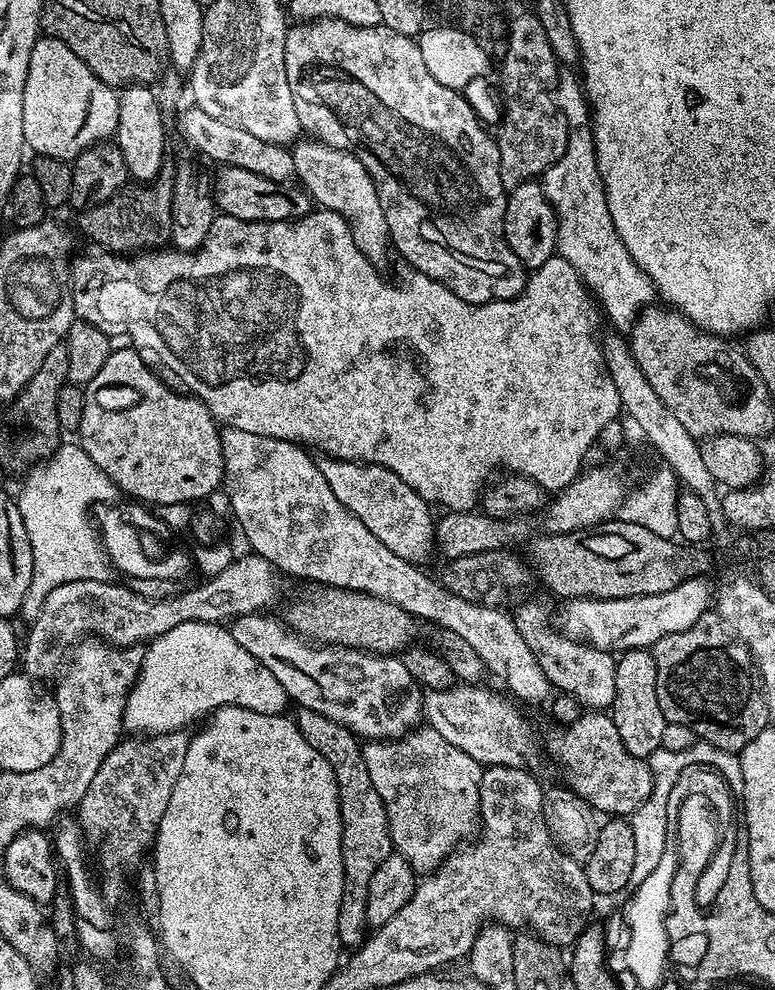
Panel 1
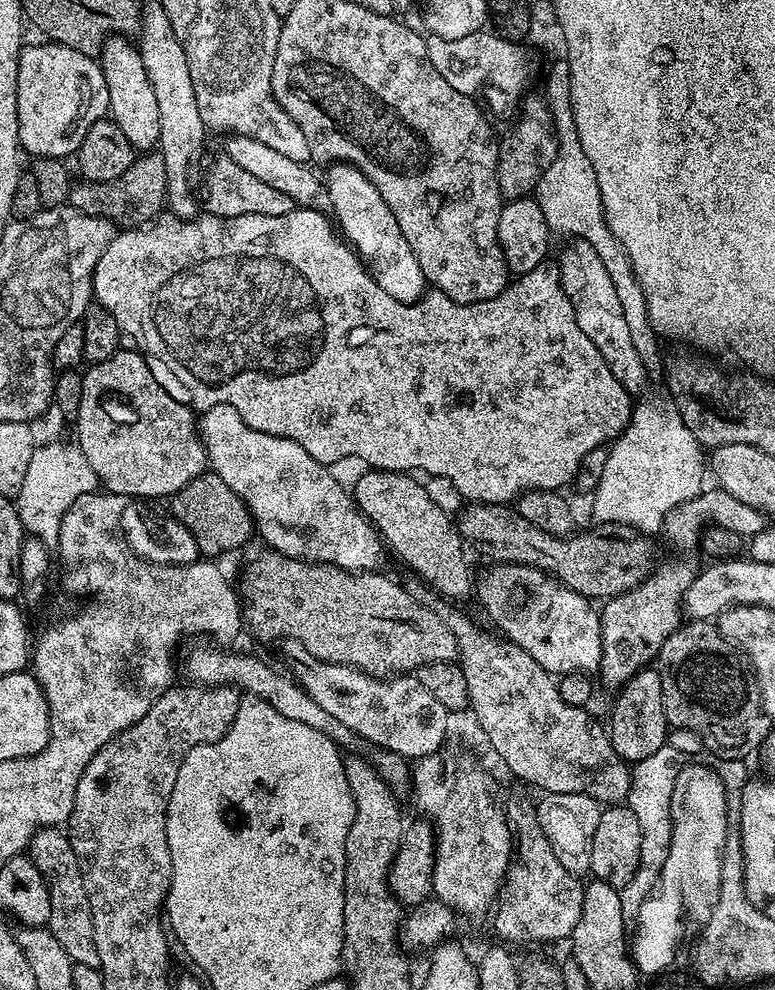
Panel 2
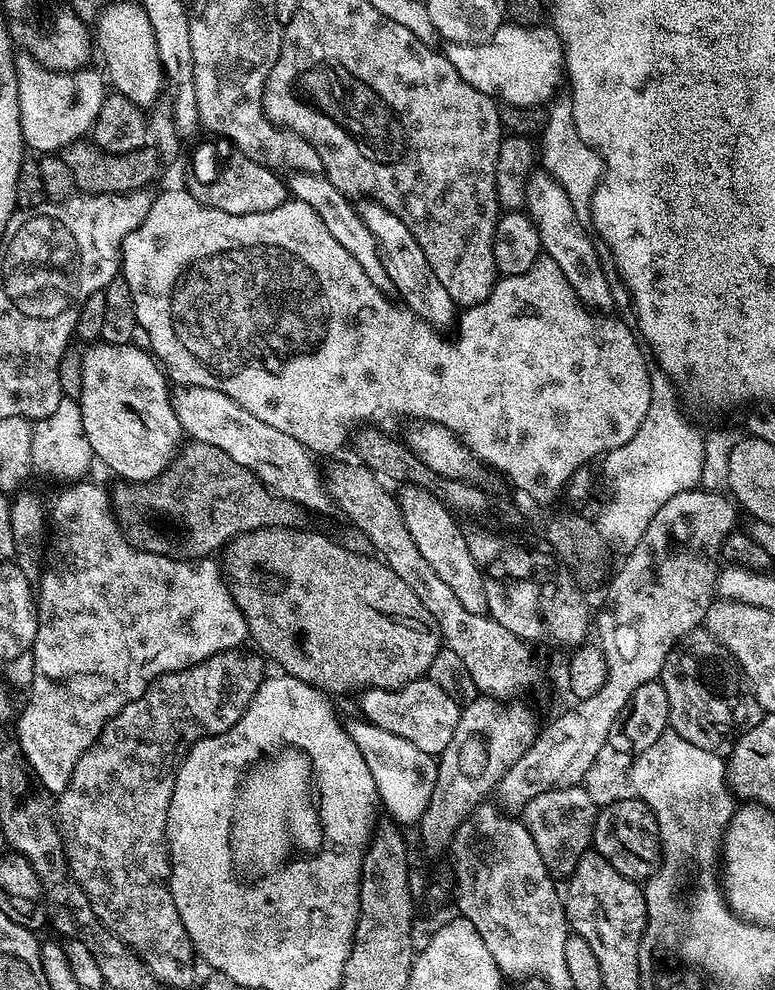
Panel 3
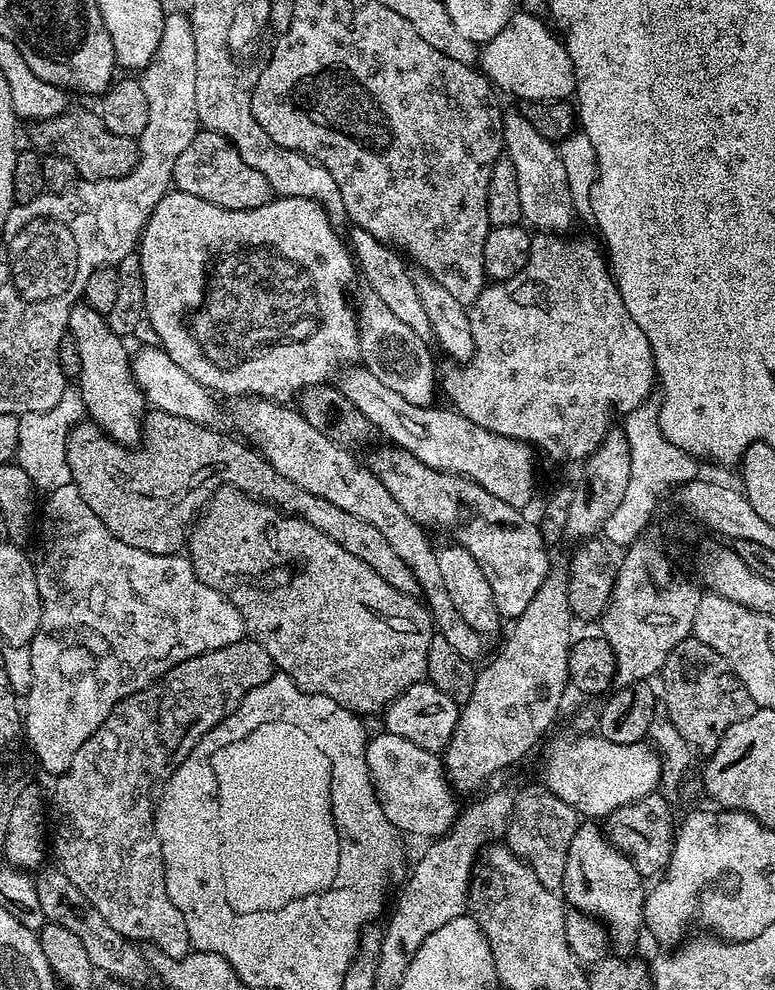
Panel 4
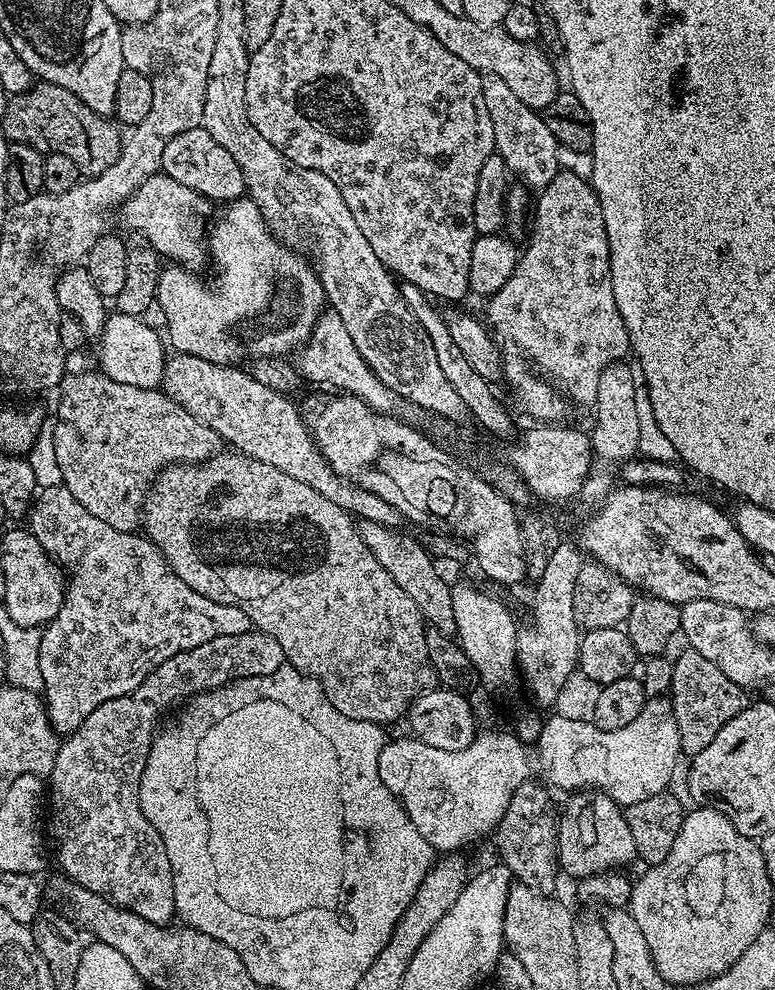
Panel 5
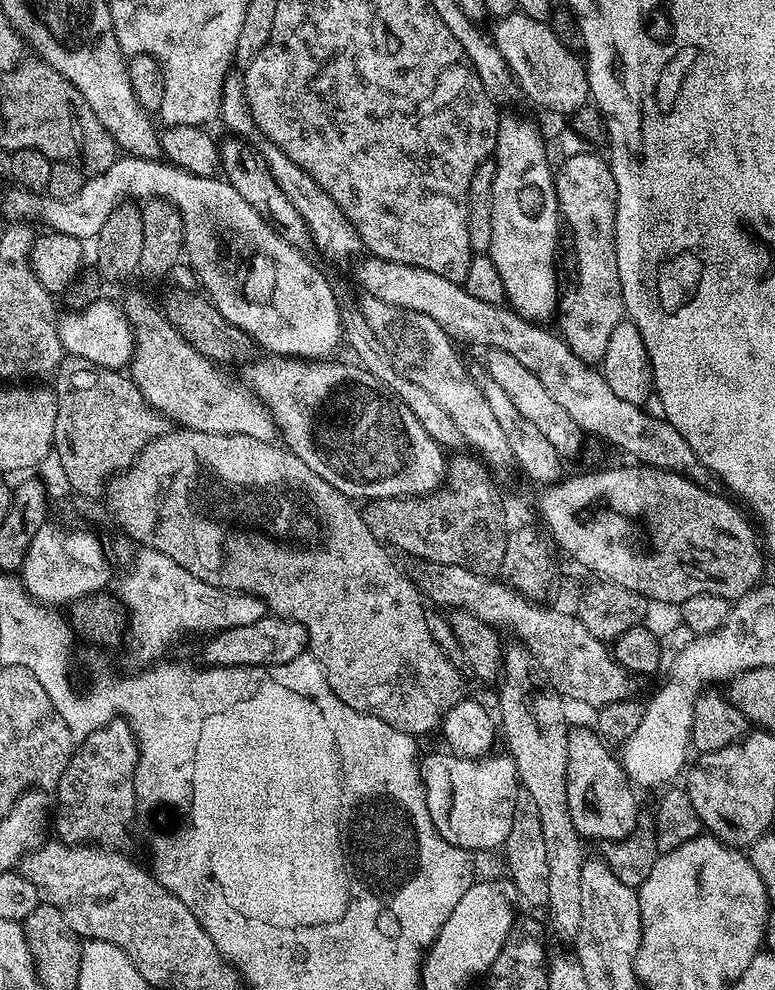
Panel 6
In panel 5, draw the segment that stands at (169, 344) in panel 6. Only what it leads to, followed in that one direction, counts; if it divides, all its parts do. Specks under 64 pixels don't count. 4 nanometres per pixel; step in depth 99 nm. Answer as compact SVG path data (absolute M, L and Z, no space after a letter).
M187 354L173 357L164 365L163 391L174 402L190 410L198 422L210 426L225 445L258 462L266 462L266 466L274 466L274 470L290 474L290 478L298 478L298 482L306 482L306 486L318 490L318 494L330 498L334 506L342 506L342 510L351 512L353 517L389 526L401 523L400 513L390 506L390 502L382 502L378 494L348 483L333 470L316 449L301 409L297 405L295 408L285 393L262 386L262 382L252 377L251 371L240 366L206 362L206 358Z

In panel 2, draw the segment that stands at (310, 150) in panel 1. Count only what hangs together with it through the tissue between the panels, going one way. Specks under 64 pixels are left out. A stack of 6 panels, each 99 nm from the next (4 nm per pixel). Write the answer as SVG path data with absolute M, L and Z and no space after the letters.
M333 163L322 179L328 187L331 211L343 237L354 247L357 256L361 257L372 273L372 278L398 302L414 304L426 291L426 281L422 274L422 266L418 266L418 258L414 258L414 250L410 250L410 242L402 234L394 214L390 214L390 206L382 202L382 194L365 178L353 164Z

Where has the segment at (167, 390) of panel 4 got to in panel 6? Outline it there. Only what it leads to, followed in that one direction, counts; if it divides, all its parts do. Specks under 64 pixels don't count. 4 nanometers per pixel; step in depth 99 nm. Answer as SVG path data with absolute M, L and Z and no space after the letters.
M110 298L94 301L80 311L65 311L57 319L56 329L67 355L86 358L86 362L117 370L132 363L132 325L128 323L128 314L123 307Z

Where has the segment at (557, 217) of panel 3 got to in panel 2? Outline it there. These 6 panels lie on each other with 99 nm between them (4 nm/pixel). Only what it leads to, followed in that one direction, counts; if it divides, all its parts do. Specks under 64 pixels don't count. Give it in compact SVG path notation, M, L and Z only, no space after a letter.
M568 242L560 252L558 267L562 290L566 290L566 298L570 298L570 306L574 310L574 318L578 322L578 330L594 342L598 354L610 366L610 374L618 378L618 382L629 394L637 394L647 386L650 373L642 366L642 358L638 358L638 350L634 350L634 342L630 338L630 330L626 327L626 318L622 318L622 306L618 306L618 294L614 294L614 282L606 274L606 266L589 244Z

